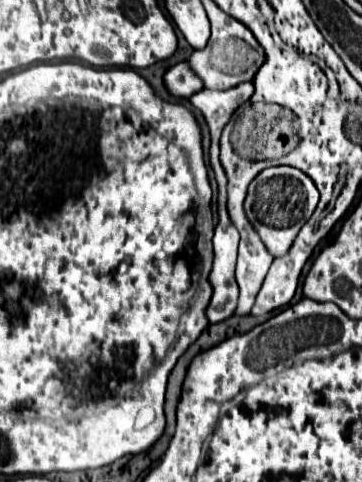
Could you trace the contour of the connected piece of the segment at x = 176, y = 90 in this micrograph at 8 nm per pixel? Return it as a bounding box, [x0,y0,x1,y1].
[164,63,202,99]

